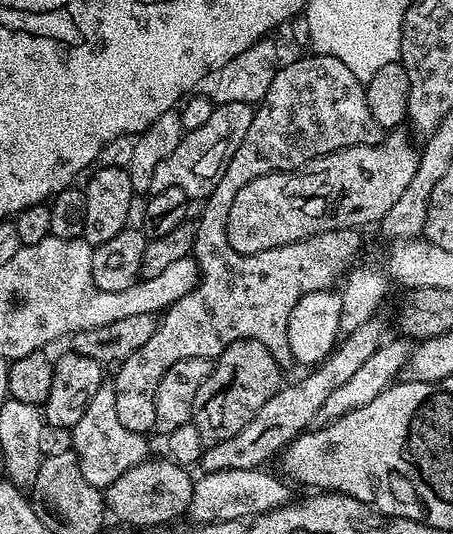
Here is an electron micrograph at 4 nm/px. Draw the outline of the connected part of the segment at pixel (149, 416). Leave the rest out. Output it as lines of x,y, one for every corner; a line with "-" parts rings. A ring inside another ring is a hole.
325,53
311,56
300,57
288,66
285,64
277,68
274,83
270,83
270,91
266,91
266,95
255,106
250,131
246,131
242,147
238,147
238,151
234,151
226,163
214,191
203,198
204,210
200,213
200,221
195,222
196,242
191,251
191,256
195,257
200,267
200,282
194,291
190,291
190,295
182,295
178,303
164,310
157,320
154,335
150,335
150,339
146,339
146,343
142,343
134,355
119,362
115,370
114,403
118,407
118,419
126,431
148,435
155,430
154,399
158,383
162,383
162,375
166,375
166,371
170,371
170,367
182,359
215,359
222,351
226,351
226,347
230,347
230,343
257,341
268,348
277,363
282,367
287,366
287,361
293,360
290,343
287,342
287,324
295,304
304,293
335,290
345,274
353,268
352,260
360,249
360,237
356,229
333,229
331,233
317,233
294,245
281,245
278,249
267,249
261,253
239,253
234,251
228,241
230,207
234,203
234,195
238,195
246,183
254,183
254,179
267,173
291,173
311,165
316,158
325,157
327,153
336,153
355,145
374,145
381,140
380,124
374,115
370,115
370,107
366,103
365,82
359,81
355,71
336,57

